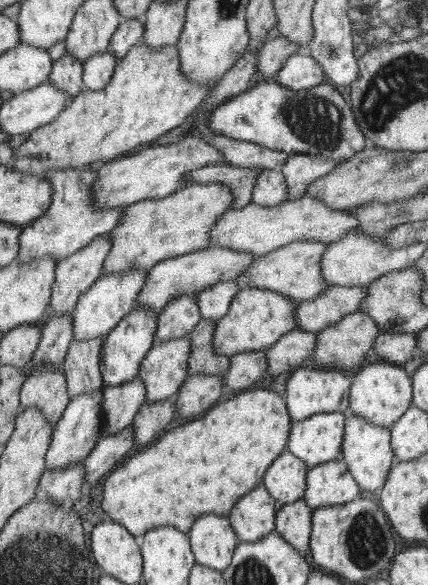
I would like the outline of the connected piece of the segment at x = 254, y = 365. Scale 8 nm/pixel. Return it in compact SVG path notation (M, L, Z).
M266 351L237 354L230 358L230 368L224 374L225 381L228 388L233 391L244 389L266 376L266 369L268 369Z

